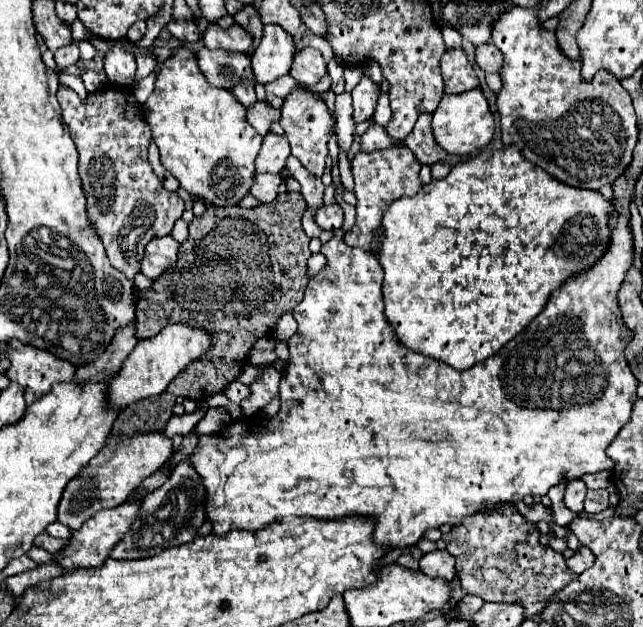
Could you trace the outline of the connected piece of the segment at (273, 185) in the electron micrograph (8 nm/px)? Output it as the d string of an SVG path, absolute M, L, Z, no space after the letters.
M254 174L254 182L250 186L250 194L262 204L274 202L278 196L278 186L282 182L280 174Z

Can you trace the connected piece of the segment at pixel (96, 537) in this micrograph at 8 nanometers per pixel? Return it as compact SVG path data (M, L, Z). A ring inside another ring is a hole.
M142 496L136 498L136 500L126 500L124 504L116 506L114 510L98 510L92 518L88 518L84 522L82 530L76 530L72 534L70 546L66 546L66 550L62 552L62 558L58 560L58 564L64 566L66 570L72 570L72 568L98 568L98 566L102 566L102 562L112 552L112 548L128 534L134 518L138 516L140 504L142 504Z

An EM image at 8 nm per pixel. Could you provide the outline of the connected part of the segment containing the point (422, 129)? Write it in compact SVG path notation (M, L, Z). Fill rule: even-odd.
M422 112L414 124L414 130L408 134L408 138L404 138L402 142L404 146L408 146L416 158L420 160L420 164L436 164L440 160L444 160L448 156L448 152L444 148L438 146L438 142L434 140L434 132L432 132L432 114L430 112Z

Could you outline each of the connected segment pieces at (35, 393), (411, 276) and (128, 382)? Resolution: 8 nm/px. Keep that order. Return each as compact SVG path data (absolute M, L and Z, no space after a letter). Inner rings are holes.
M8 340L8 360L10 368L6 376L24 386L26 402L36 402L42 398L54 382L68 382L74 378L74 364L64 362L50 354L48 350L34 348L30 344L22 344L18 340Z
M508 146L502 150L484 148L480 154L458 162L446 178L432 180L430 184L422 186L422 190L416 196L394 200L390 210L384 214L384 220L382 220L384 238L378 242L378 252L380 252L380 264L384 268L382 292L384 292L384 304L386 304L386 318L394 326L398 338L412 350L418 350L420 354L442 360L456 370L472 368L474 364L494 356L506 342L518 336L544 310L550 294L558 290L568 278L594 268L604 258L612 240L610 218L614 216L616 216L614 204L610 200L604 200L600 192L574 188L556 180L540 166L534 166L532 162L528 162L514 146Z
M170 324L154 338L140 340L134 352L124 360L118 376L112 380L112 386L108 392L112 406L122 408L140 398L162 394L176 374L180 374L186 366L206 356L212 348L214 348L214 336L208 330L194 328L188 324Z

